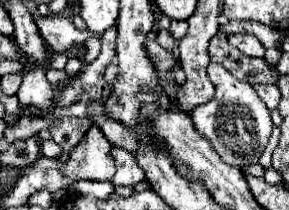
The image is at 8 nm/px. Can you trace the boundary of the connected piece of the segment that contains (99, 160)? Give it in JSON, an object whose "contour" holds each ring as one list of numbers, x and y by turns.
{"contour":[[93,124,83,136,83,140,69,152,67,164,43,156,37,160,47,160,45,164,59,164,59,166,51,166,51,170,59,172,61,188,67,188,79,180,97,180,97,182,111,180,115,174,115,164,109,152,111,152,111,142]]}

